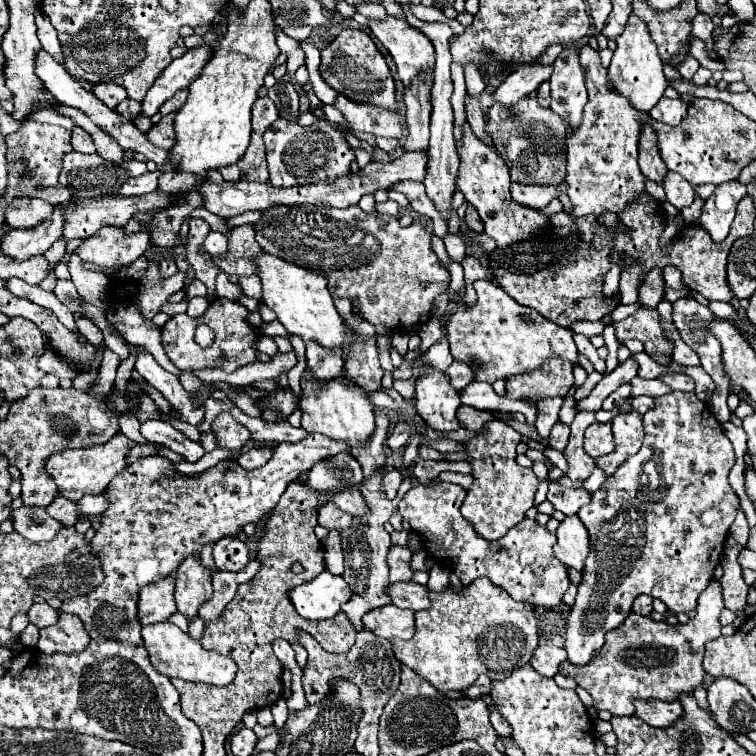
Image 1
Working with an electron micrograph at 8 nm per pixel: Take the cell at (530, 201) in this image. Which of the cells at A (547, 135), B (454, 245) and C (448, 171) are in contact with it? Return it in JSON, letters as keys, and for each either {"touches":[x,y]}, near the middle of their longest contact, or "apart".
{"A":{"touches":[537,185]},"B":"apart","C":"apart"}

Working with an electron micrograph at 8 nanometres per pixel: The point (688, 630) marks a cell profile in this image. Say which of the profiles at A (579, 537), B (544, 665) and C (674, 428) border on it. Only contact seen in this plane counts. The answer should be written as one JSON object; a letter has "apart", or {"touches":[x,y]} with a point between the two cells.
{"A":"apart","B":{"touches":[560,664]},"C":{"touches":[601,645]}}

